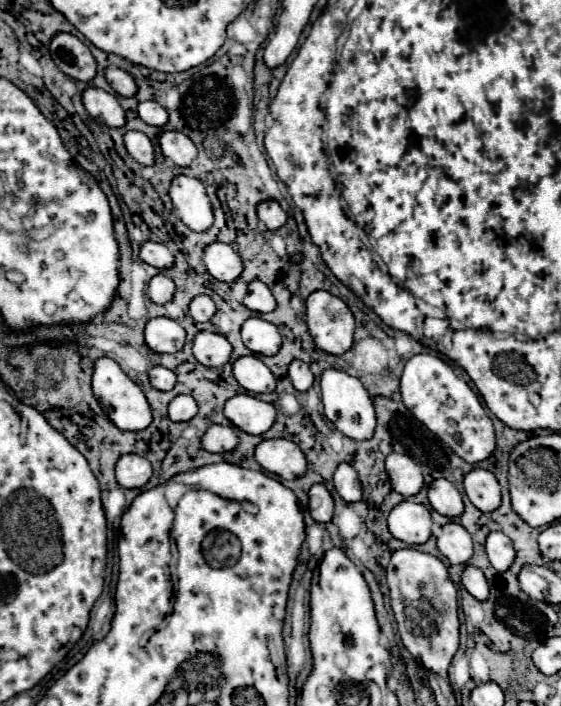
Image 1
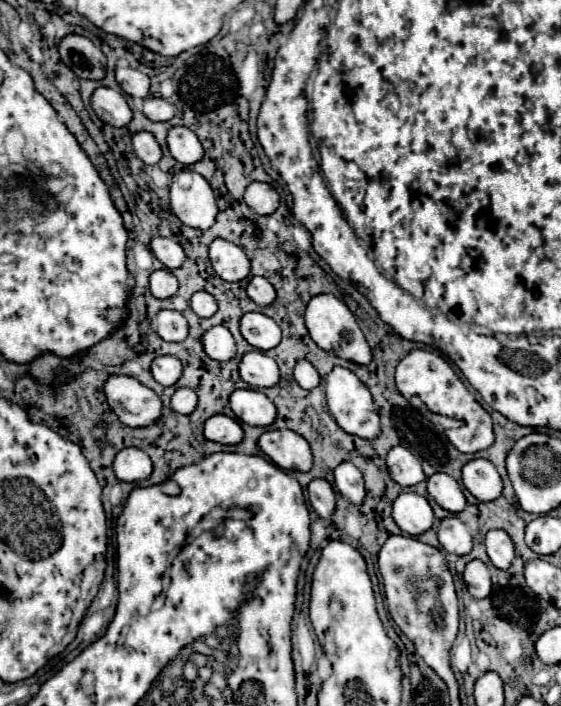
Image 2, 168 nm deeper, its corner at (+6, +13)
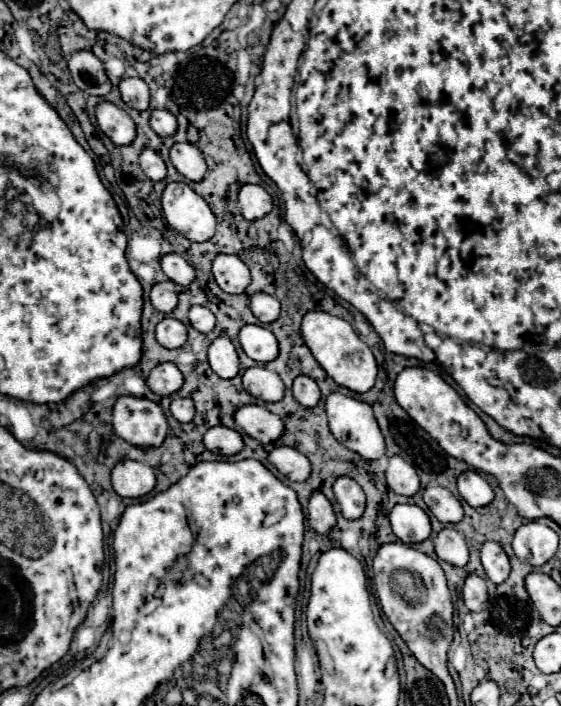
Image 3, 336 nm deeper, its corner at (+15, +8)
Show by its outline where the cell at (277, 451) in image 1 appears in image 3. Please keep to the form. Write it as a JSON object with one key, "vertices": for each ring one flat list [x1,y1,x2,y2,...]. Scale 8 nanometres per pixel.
{"vertices":[[276,447,274,451,270,451,268,461,274,463,274,467,290,481,306,481,312,471,308,457,294,447]]}

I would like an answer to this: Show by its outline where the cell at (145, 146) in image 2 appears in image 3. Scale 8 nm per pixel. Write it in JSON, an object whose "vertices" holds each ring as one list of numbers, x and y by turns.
{"vertices":[[144,149,142,151,140,167,146,173,146,177,152,179,152,181,162,181,166,177,166,163,164,163,164,159,152,149]]}

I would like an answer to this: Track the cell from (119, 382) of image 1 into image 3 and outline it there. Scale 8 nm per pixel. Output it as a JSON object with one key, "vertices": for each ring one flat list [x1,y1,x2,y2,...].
{"vertices":[[120,397,112,411,112,427,118,437,136,447,160,447,168,433,162,409,142,397]]}

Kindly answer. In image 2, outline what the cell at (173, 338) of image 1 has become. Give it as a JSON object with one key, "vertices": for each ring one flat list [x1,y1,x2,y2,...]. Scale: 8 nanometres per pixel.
{"vertices":[[159,310,155,316,155,332,165,342,181,342,187,338,187,320,177,310]]}

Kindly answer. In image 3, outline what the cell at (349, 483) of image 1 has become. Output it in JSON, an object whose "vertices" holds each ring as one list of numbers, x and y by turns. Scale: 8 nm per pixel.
{"vertices":[[348,477,336,479,334,495,336,495,340,511,342,511,342,515,346,519,354,521,354,519,362,517,364,507,366,507,366,495,364,495,362,487,354,479,348,479]]}

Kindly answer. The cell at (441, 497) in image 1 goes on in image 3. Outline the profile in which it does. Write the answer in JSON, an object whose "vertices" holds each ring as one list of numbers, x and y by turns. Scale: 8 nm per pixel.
{"vertices":[[428,485,424,489,424,503,432,511,432,515,442,523,458,523,464,517,462,503,440,485]]}

